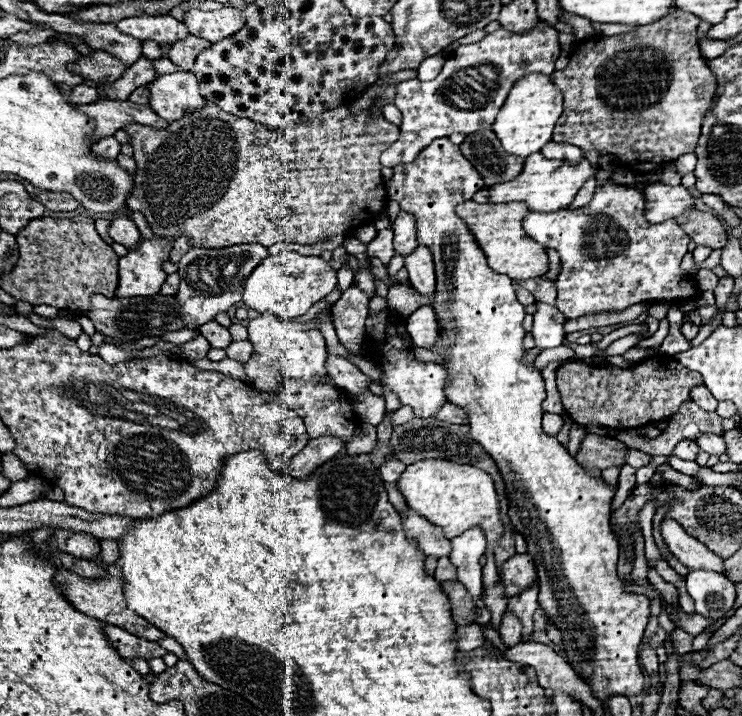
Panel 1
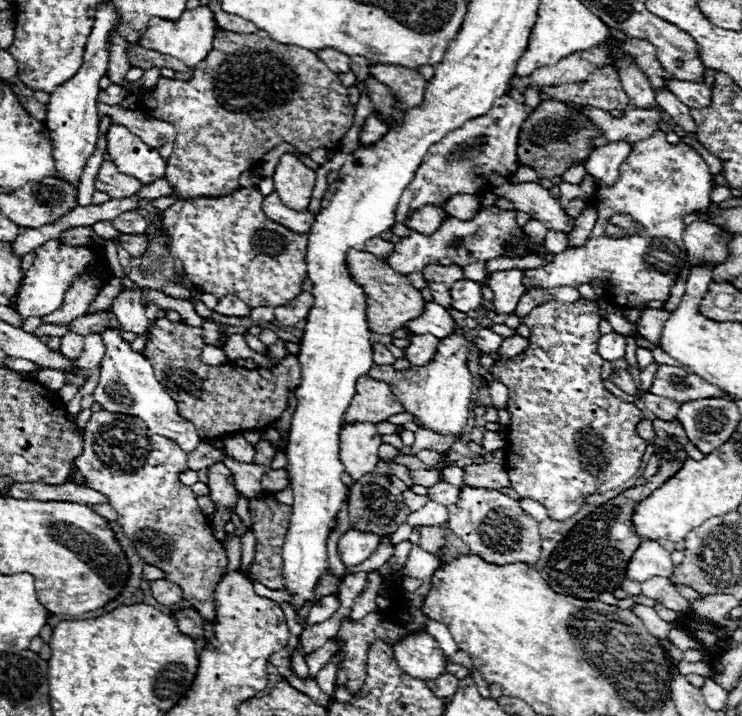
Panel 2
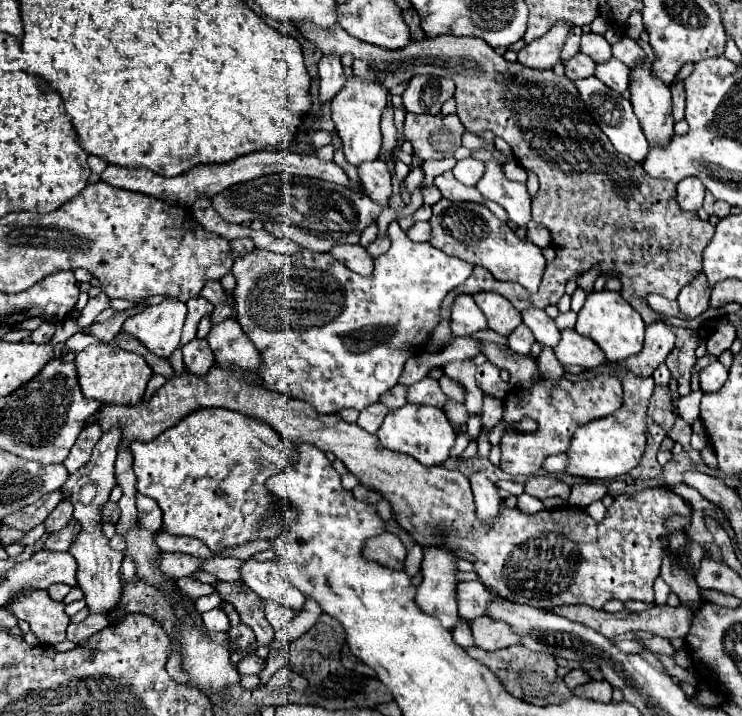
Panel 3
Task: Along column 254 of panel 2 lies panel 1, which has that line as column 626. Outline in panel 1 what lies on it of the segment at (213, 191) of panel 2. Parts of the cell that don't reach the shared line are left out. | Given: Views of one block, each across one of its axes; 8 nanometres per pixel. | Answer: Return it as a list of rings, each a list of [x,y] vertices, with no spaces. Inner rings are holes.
[[[674,10],[660,18],[660,22],[640,26],[632,32],[580,42],[570,56],[570,64],[552,74],[552,82],[564,94],[564,112],[556,122],[552,140],[568,142],[582,150],[598,150],[600,154],[608,152],[636,172],[652,172],[664,162],[694,152],[702,120],[712,108],[718,86],[708,60],[700,52],[698,24],[700,18]]]

